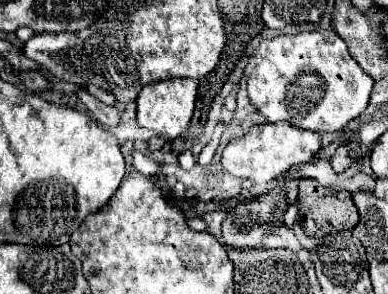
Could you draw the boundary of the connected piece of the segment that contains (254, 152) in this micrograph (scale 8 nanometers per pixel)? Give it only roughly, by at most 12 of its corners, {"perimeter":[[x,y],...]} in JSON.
{"perimeter":[[264,123],[222,151],[224,171],[262,185],[320,151],[314,131]]}

